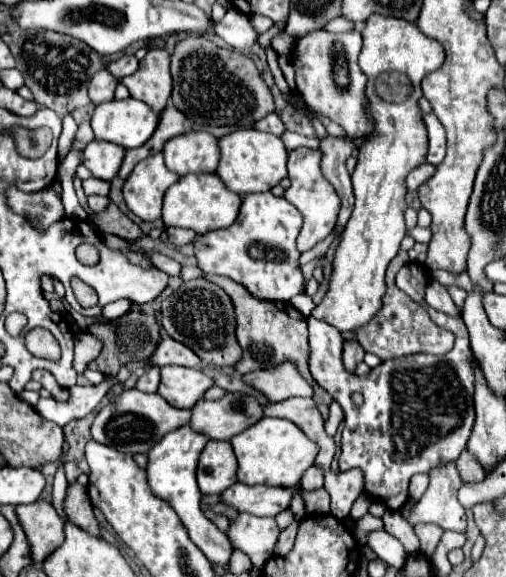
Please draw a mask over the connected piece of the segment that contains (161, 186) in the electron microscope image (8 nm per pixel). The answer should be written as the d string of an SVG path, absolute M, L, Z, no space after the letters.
M162 152L142 160L124 184L124 200L128 208L142 220L154 222L160 218L164 192L178 180L164 164Z

